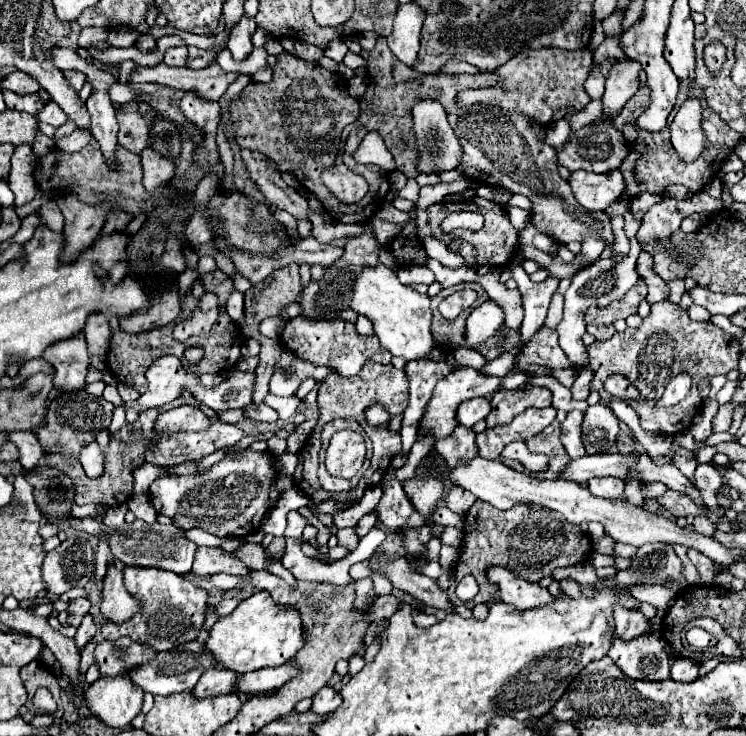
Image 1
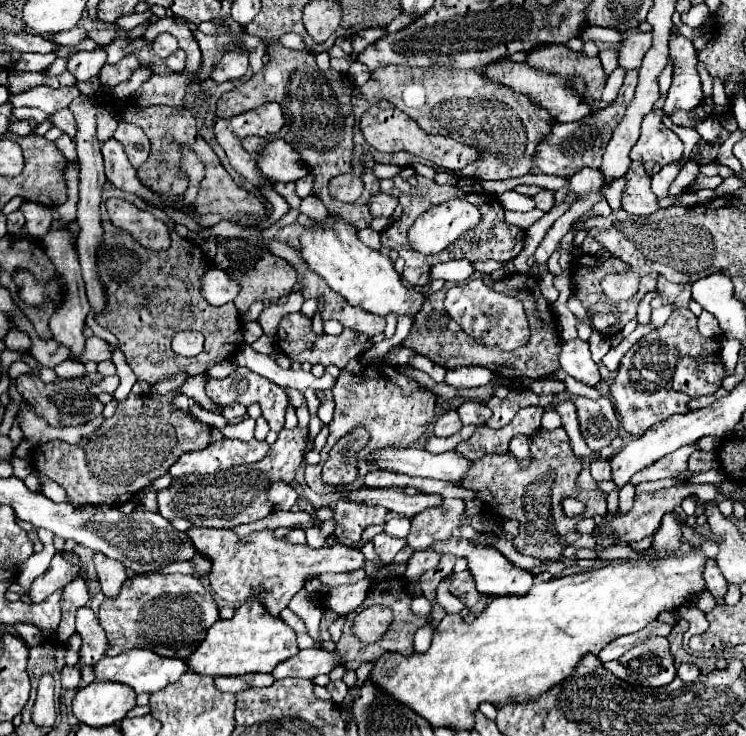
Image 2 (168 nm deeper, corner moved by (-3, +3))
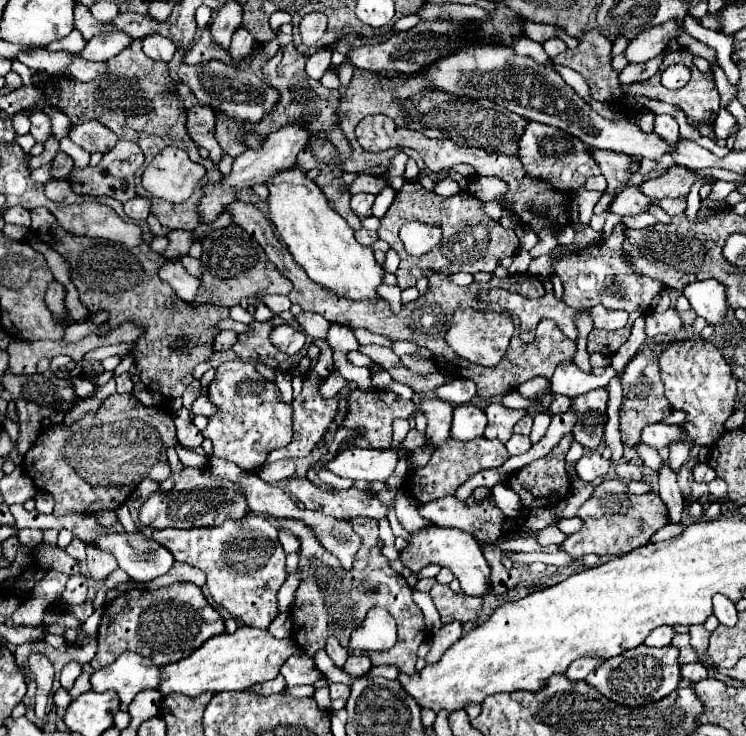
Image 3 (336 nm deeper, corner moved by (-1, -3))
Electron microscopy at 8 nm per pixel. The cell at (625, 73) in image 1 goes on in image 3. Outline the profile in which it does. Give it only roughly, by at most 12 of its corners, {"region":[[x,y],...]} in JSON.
{"region":[[683,21],[641,31],[625,51],[627,61],[659,55],[679,37]]}

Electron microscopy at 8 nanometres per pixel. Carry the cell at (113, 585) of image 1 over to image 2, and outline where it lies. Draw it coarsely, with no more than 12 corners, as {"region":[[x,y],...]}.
{"region":[[95,553],[95,569],[105,597],[117,597],[127,579],[121,561]]}

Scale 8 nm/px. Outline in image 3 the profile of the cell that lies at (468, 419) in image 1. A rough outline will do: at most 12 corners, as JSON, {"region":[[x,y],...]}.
{"region":[[473,403],[453,409],[451,439],[483,435],[487,415]]}

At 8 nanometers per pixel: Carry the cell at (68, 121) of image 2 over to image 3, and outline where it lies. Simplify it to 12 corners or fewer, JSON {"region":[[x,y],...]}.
{"region":[[97,121],[71,127],[73,143],[107,153],[117,137]]}

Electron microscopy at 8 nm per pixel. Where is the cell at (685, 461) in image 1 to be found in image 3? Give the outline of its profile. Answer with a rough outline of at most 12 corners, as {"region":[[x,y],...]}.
{"region":[[697,463],[693,479],[697,483],[709,483],[717,475],[707,463]]}

